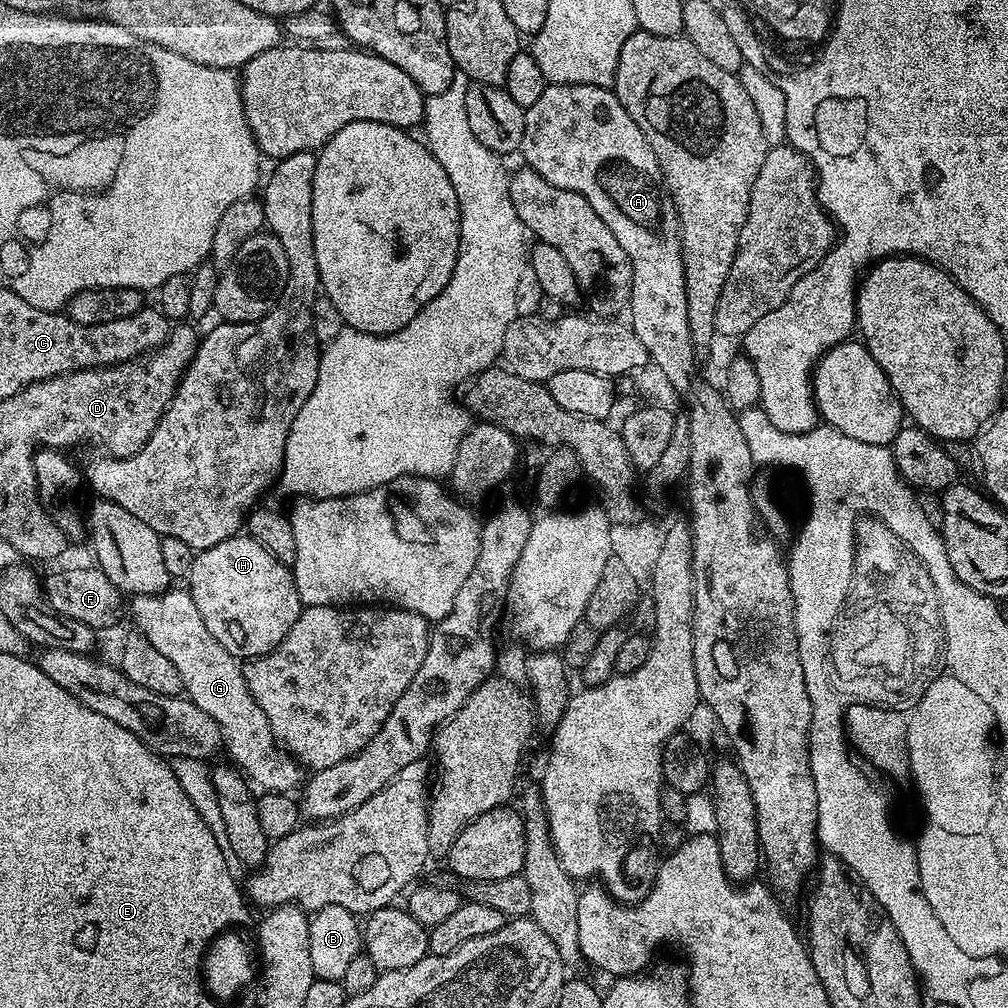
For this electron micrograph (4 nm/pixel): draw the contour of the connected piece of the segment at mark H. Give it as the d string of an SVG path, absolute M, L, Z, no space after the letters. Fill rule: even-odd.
M247 534L231 536L226 538L226 542L218 542L218 546L210 546L204 552L196 553L192 572L186 577L186 588L194 598L194 606L198 606L198 614L202 614L202 622L206 622L206 630L210 630L220 645L241 662L274 651L282 638L290 634L290 626L298 622L302 611L291 567L278 562L278 558L262 550L262 546L258 546L258 542L254 542Z

